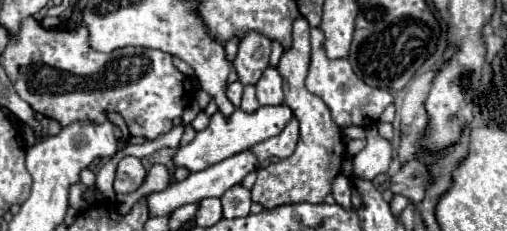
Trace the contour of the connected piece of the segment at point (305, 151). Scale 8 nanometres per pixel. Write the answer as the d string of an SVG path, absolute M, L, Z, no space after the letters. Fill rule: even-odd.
M298 17L294 21L292 45L290 49L284 49L278 63L278 71L284 79L284 97L286 97L284 101L300 123L300 141L290 157L272 163L266 169L258 169L258 179L252 187L252 201L264 205L266 209L300 201L322 203L324 197L330 193L332 179L340 173L340 163L344 159L342 131L340 127L336 127L336 123L332 123L328 107L324 107L324 101L318 95L312 95L304 87L308 63L310 63L310 25L306 17Z

